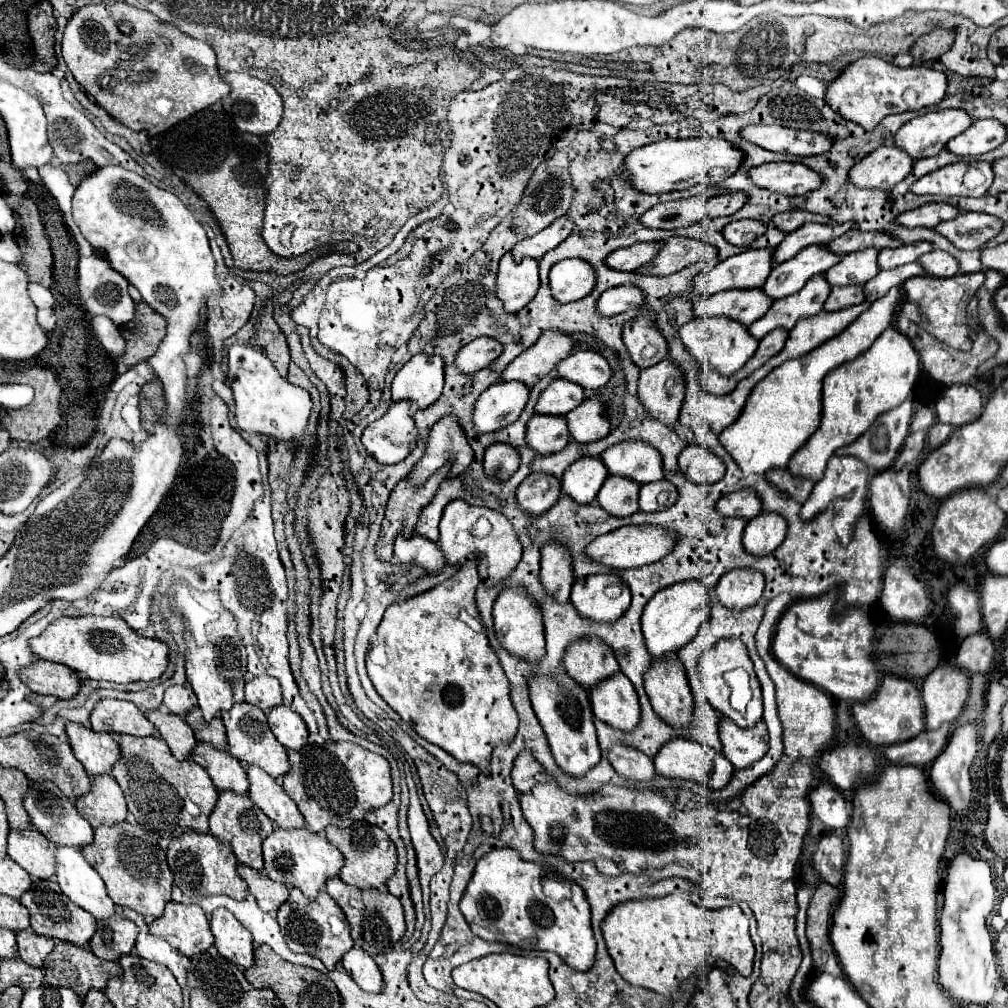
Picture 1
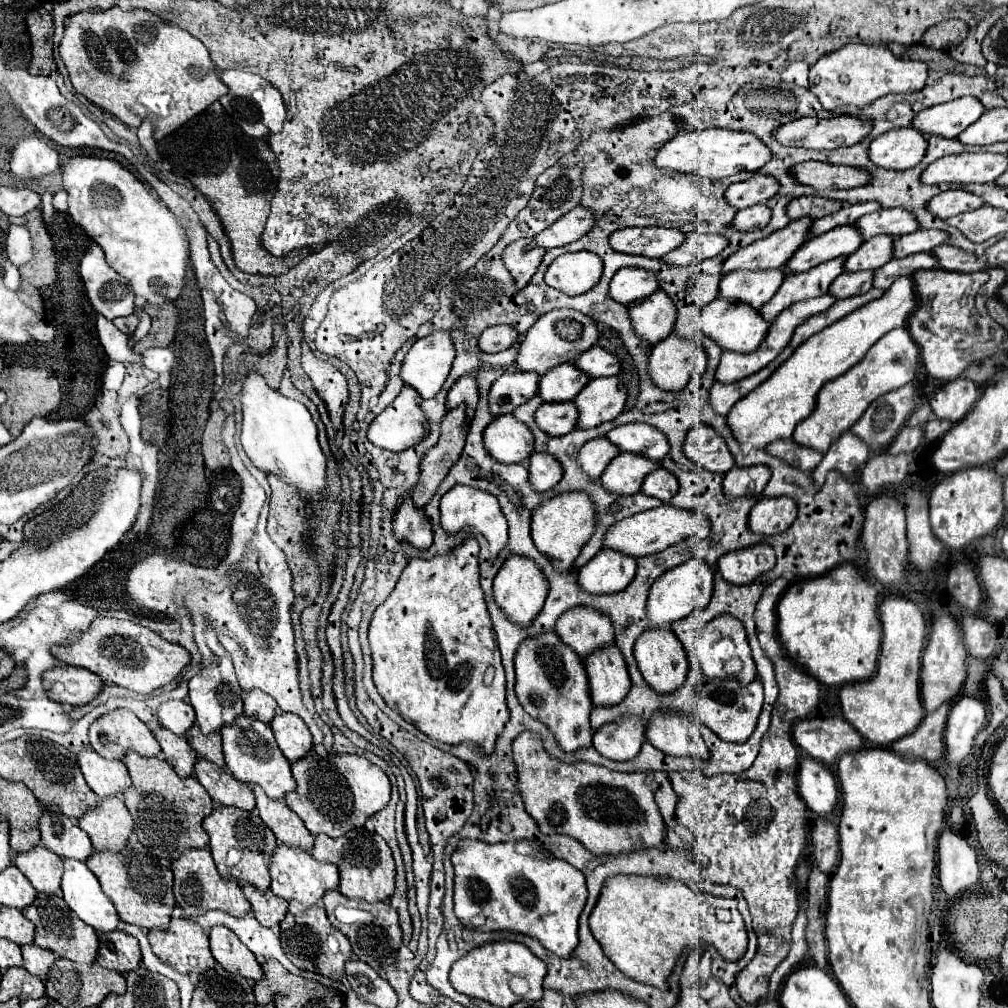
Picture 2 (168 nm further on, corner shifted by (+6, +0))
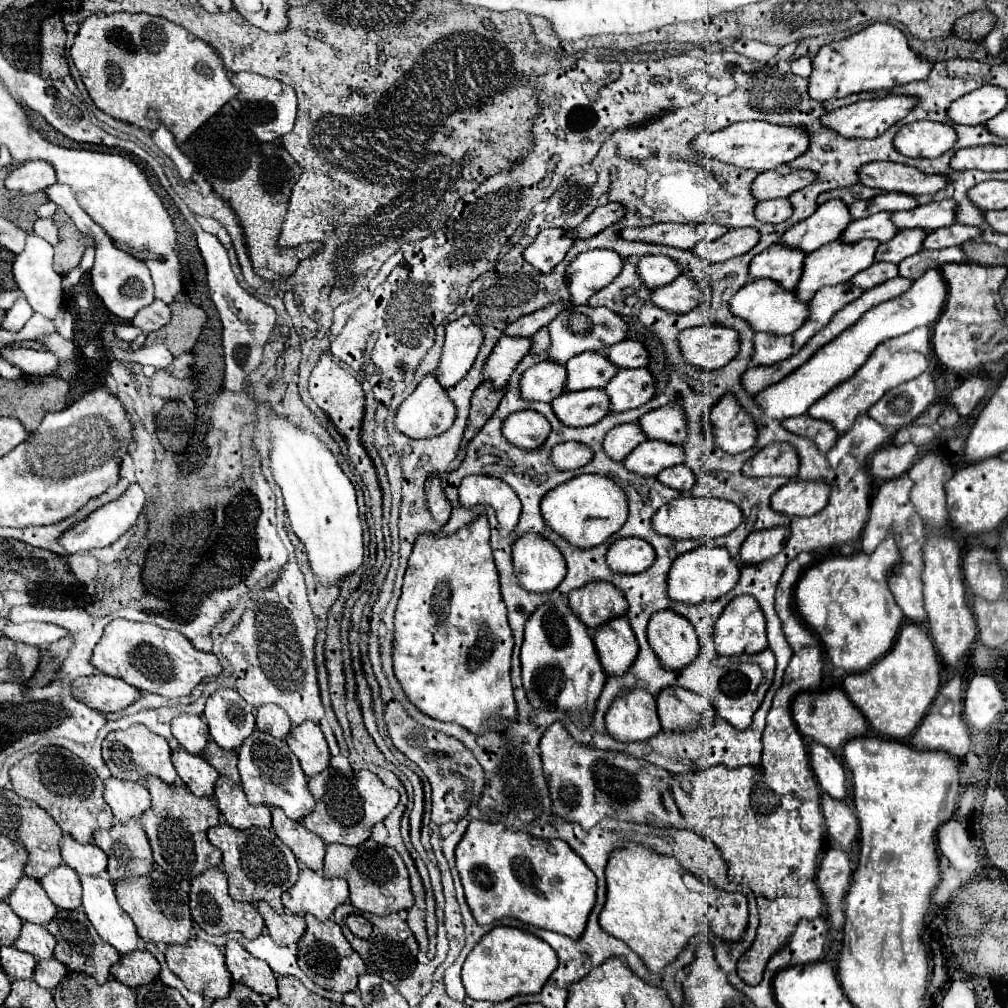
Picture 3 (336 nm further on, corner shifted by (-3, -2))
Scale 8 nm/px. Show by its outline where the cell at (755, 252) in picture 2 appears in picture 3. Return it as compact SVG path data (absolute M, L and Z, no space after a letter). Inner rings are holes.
M828 200L808 220L788 228L780 242L792 244L810 254L816 248L838 240L850 222L852 216L848 204L844 204L842 200Z

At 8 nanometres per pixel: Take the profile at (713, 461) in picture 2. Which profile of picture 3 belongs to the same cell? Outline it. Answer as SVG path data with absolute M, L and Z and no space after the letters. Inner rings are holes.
M724 394L710 414L712 436L718 448L728 454L740 454L756 444L758 428L754 418L742 410L734 394Z

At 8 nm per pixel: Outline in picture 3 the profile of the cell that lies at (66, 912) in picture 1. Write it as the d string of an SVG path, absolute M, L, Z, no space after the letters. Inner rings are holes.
M62 910L58 912L56 920L52 924L46 924L46 930L56 938L56 952L54 958L62 962L72 972L82 972L92 976L98 984L104 984L110 978L110 968L120 960L120 952L116 952L112 946L104 944L100 936L96 936L96 930L92 924L88 924L88 918L82 910Z

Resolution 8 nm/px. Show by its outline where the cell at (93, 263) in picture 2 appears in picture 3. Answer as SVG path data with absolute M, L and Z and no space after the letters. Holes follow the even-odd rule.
M52 184L44 192L46 192L48 200L52 200L56 206L64 208L64 212L72 218L78 230L94 238L95 260L94 268L92 268L92 284L94 284L96 294L106 304L106 308L112 314L116 314L118 318L122 318L122 320L132 320L138 314L138 310L142 310L148 304L152 304L152 300L154 300L154 284L152 284L148 266L144 262L140 262L138 258L134 258L132 254L116 248L112 244L112 240L108 240L108 235L105 231L78 206L78 202L72 196L72 190L68 186Z

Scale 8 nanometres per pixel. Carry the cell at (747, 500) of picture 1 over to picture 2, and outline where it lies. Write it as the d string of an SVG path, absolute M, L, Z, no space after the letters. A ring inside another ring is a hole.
M765 466L731 468L723 480L723 494L727 498L759 498L769 482L771 472Z

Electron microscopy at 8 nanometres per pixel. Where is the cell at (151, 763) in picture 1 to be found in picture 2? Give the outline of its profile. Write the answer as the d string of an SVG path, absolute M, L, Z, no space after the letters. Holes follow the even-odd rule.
M131 750L125 754L125 766L133 784L123 792L123 800L133 816L133 830L147 850L161 858L175 860L185 848L205 848L209 844L201 822L211 814L213 800L195 776L181 778L163 758L145 758Z

